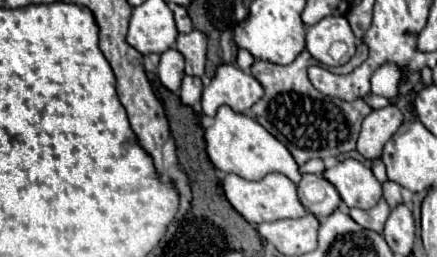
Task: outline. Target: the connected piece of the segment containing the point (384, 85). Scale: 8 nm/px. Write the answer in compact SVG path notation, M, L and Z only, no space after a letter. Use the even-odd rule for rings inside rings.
M383 64L381 68L375 70L371 78L371 92L385 98L393 98L399 90L399 82L401 82L401 70L395 64Z

